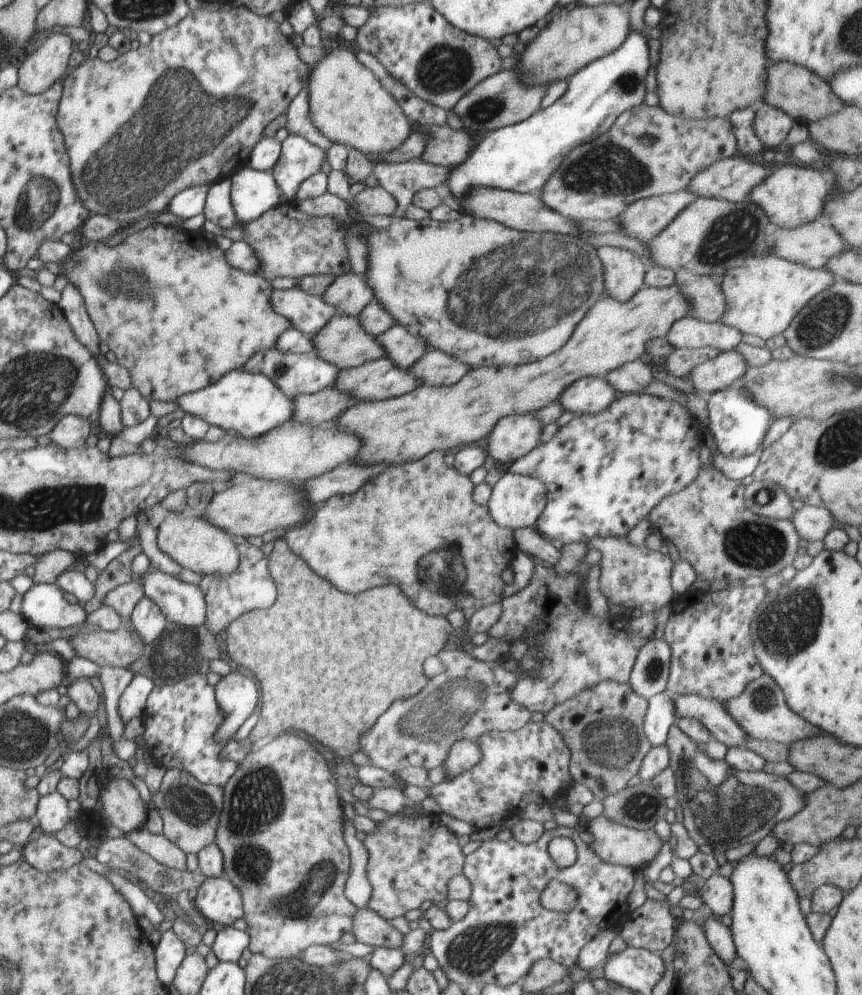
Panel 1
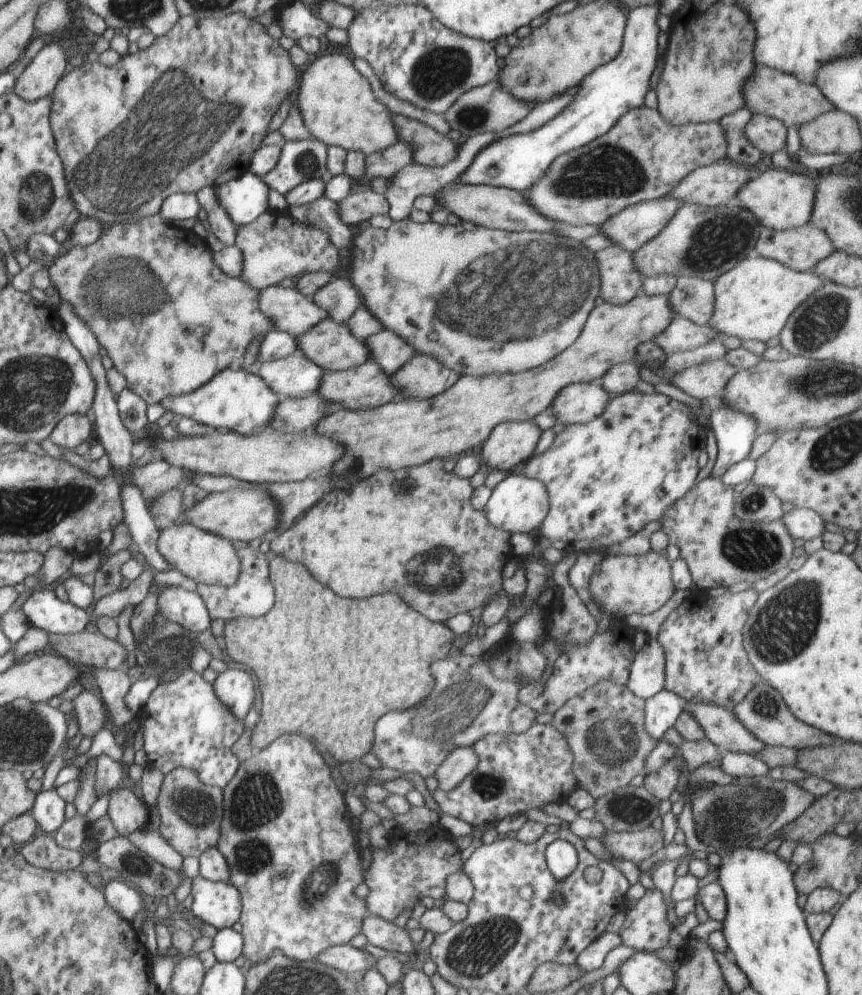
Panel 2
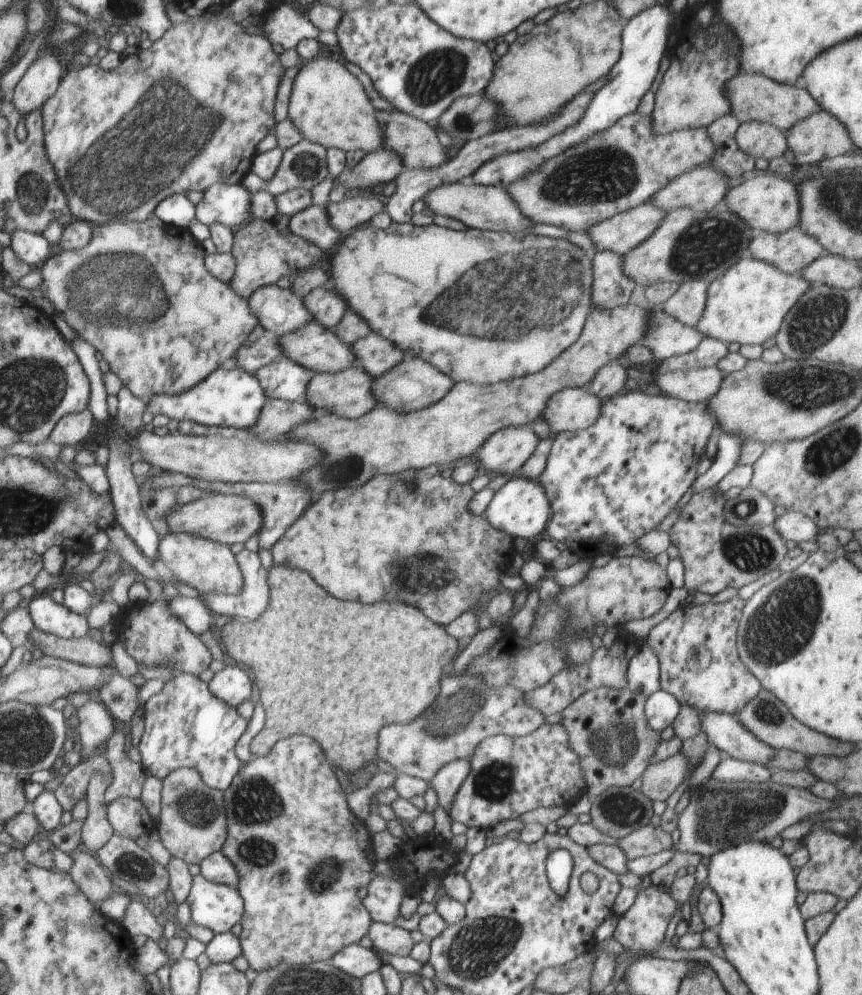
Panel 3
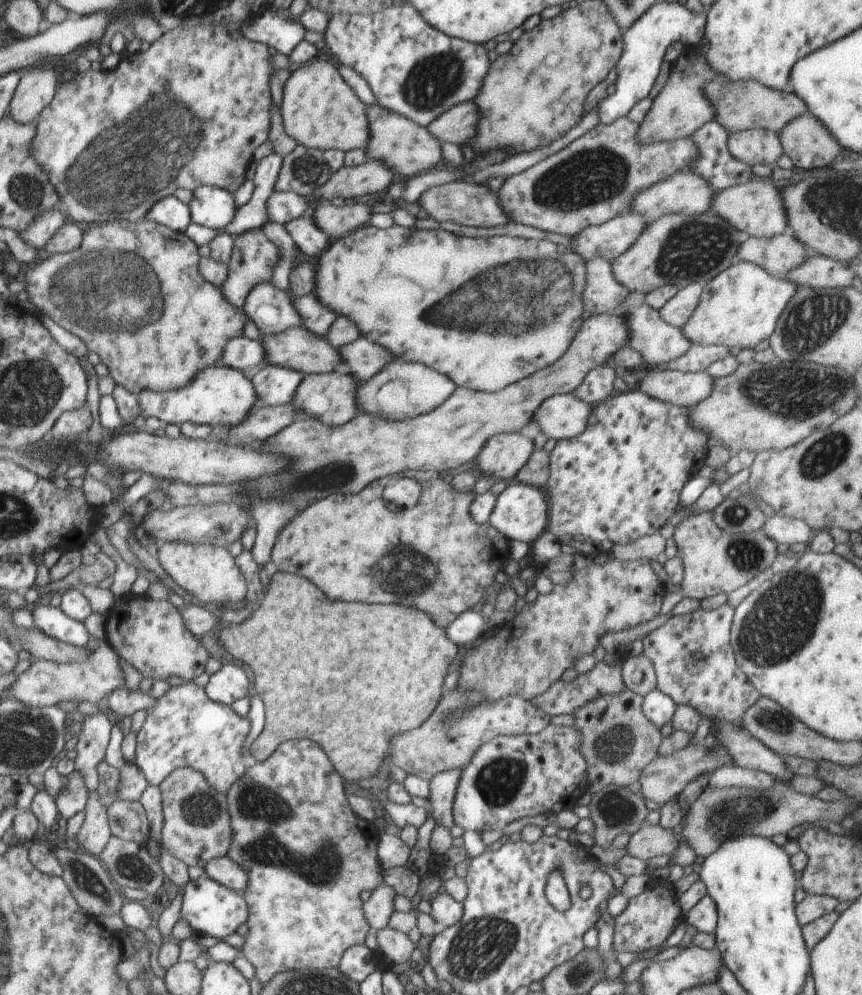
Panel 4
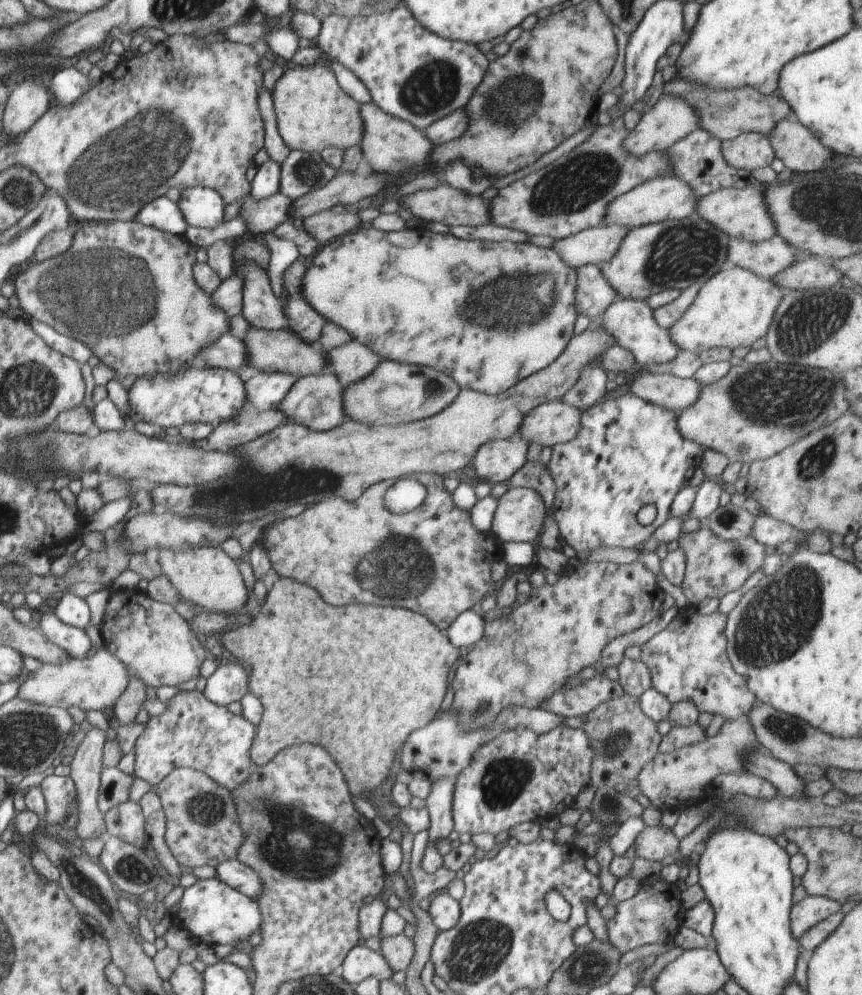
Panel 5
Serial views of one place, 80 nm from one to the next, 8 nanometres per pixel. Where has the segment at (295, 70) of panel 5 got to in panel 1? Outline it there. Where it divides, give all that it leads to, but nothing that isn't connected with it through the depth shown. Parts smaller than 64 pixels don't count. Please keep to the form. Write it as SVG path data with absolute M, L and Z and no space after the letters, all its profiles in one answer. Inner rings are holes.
M333 49L310 71L308 104L312 124L322 136L364 155L388 153L408 140L415 125L402 112L392 92L380 84L378 76L366 68L350 50Z

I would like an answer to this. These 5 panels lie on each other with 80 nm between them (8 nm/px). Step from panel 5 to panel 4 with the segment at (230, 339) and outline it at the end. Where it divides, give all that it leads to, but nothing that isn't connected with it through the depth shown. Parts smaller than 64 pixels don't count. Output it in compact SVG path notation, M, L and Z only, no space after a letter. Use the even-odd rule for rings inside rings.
M262 333L256 340L249 340L245 336L232 338L226 344L226 350L222 352L218 364L240 371L255 368L261 362L266 361L263 338Z

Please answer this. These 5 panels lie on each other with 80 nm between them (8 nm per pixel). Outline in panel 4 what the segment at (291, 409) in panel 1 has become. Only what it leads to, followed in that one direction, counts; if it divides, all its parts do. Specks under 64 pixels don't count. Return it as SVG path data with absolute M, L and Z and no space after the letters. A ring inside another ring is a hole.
M210 366L194 380L178 390L156 392L142 390L137 394L140 402L140 416L142 418L158 418L165 424L184 424L192 422L208 426L236 426L246 420L248 410L257 402L256 390L252 380L248 379L240 370L222 366Z

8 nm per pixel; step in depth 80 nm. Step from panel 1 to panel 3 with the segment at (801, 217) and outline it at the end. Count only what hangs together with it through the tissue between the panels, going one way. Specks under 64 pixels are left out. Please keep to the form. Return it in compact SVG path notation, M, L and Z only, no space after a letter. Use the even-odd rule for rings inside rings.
M766 171L728 189L722 204L726 205L730 212L740 216L753 231L783 233L799 224L800 205L797 186L780 175Z

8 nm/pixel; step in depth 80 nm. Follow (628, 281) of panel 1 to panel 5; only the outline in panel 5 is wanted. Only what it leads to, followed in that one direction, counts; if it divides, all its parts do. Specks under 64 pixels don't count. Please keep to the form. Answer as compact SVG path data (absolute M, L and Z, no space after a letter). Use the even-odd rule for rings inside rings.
M586 264L576 269L576 310L578 315L586 315L593 322L600 320L608 306L619 298L616 288L612 288L604 272L600 272L600 265Z

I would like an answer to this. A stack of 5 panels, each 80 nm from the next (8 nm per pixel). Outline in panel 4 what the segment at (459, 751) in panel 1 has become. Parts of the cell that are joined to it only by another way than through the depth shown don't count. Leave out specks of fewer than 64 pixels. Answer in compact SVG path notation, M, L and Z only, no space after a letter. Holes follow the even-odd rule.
M446 770L436 774L429 781L432 818L438 826L445 826L449 831L455 825L453 820L453 804L458 782L462 778L462 770Z

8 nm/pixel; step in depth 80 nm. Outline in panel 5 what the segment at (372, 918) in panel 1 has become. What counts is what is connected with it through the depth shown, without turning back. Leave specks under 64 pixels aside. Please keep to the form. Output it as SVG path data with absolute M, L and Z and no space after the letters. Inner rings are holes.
M402 933L397 936L381 938L379 952L380 957L387 963L390 973L394 974L400 970L406 971L410 967L415 954L415 947L413 940Z

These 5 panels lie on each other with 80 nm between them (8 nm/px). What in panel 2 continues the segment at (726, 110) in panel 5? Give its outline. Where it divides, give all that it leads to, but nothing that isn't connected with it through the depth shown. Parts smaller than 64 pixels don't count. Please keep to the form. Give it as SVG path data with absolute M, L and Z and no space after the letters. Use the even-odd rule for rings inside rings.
M768 66L756 67L756 72L744 84L742 94L746 100L745 108L748 108L752 115L766 114L766 116L778 118L782 124L786 124L786 129L790 126L800 127L836 109L836 106L824 96L824 92L820 92L820 88L815 83L807 84L804 80L798 80L782 70L775 70Z

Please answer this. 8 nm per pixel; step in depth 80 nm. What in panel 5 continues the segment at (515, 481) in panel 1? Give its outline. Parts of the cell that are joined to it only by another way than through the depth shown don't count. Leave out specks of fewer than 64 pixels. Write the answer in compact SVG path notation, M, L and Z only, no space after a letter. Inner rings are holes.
M510 487L498 500L491 533L504 544L536 544L548 511L538 492L527 487Z

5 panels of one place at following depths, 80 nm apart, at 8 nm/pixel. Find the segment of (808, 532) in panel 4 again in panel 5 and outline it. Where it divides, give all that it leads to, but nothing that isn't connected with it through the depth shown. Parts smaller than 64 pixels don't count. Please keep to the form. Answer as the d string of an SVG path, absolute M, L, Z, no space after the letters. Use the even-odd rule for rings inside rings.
M769 515L756 516L755 518L756 522L750 529L750 534L754 536L754 540L758 540L766 546L778 547L787 541L796 541L803 544L808 535Z

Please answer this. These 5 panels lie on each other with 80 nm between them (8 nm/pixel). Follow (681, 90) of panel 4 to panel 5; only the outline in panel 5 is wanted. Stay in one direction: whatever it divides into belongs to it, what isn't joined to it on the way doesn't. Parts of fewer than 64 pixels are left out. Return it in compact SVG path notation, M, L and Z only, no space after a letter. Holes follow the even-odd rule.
M662 94L652 110L644 114L634 130L626 136L624 148L632 156L644 156L648 152L658 152L658 150L670 149L682 138L691 134L694 130L700 129L700 116L688 100L682 100L680 96L674 94Z

